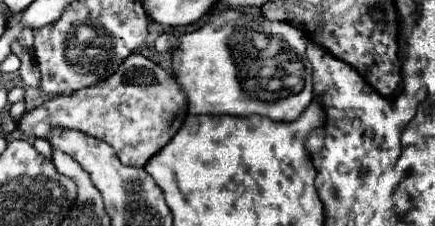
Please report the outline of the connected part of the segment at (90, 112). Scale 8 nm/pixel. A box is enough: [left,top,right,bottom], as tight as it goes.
[17,53,185,167]

